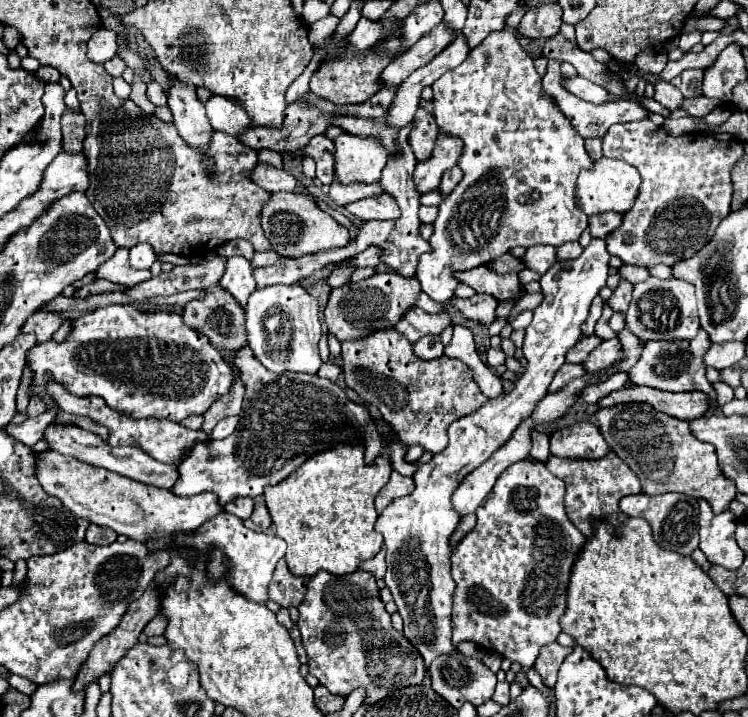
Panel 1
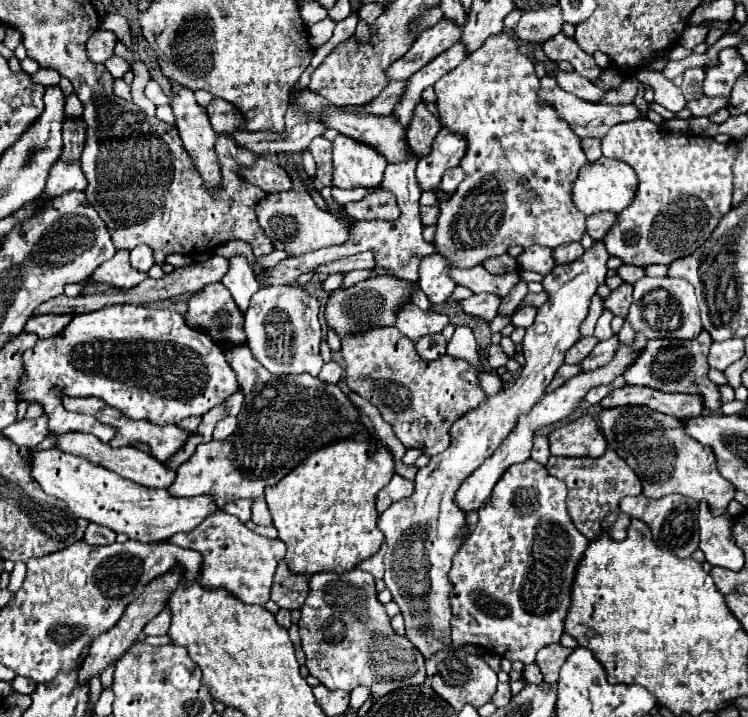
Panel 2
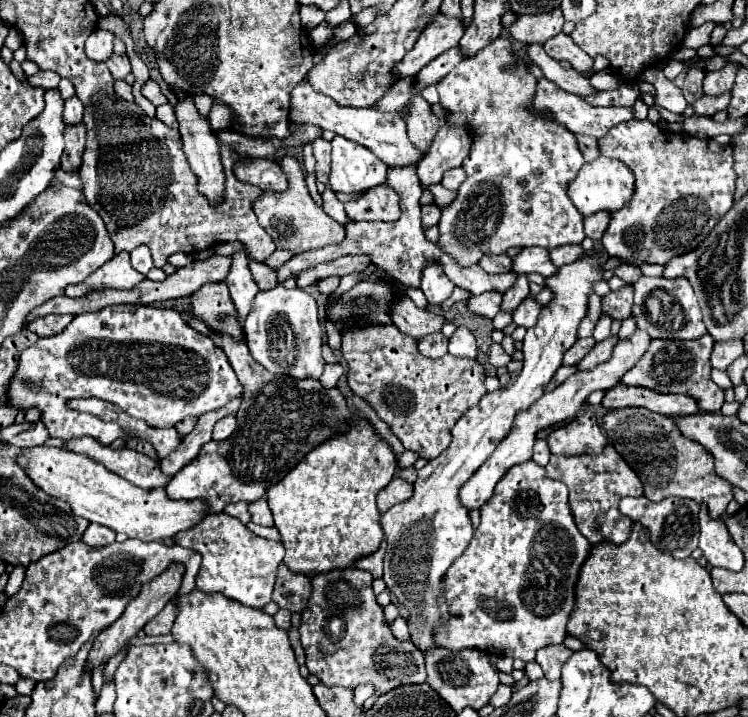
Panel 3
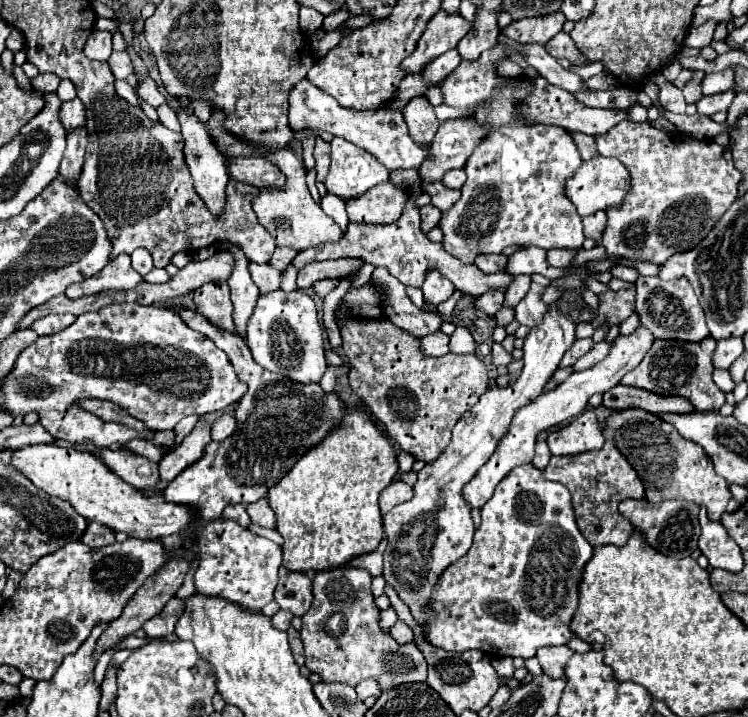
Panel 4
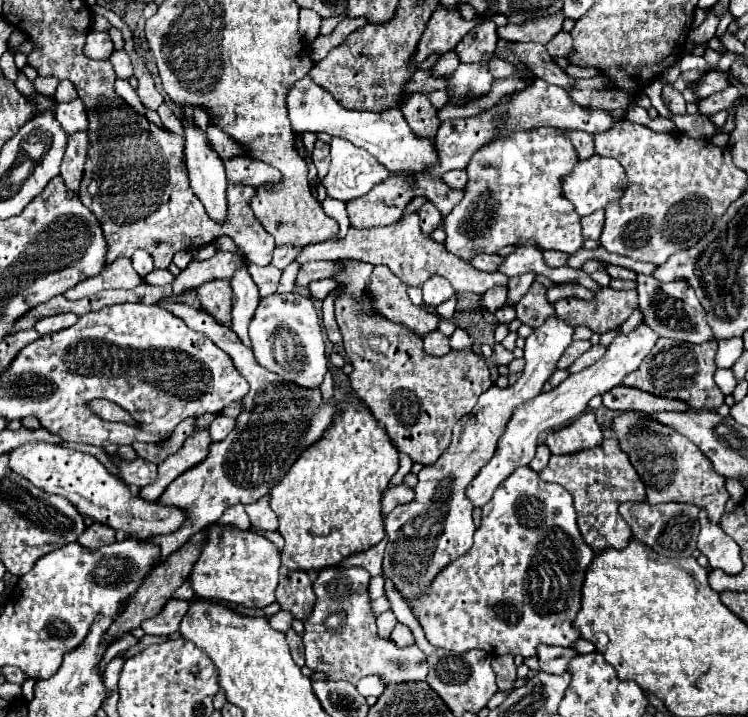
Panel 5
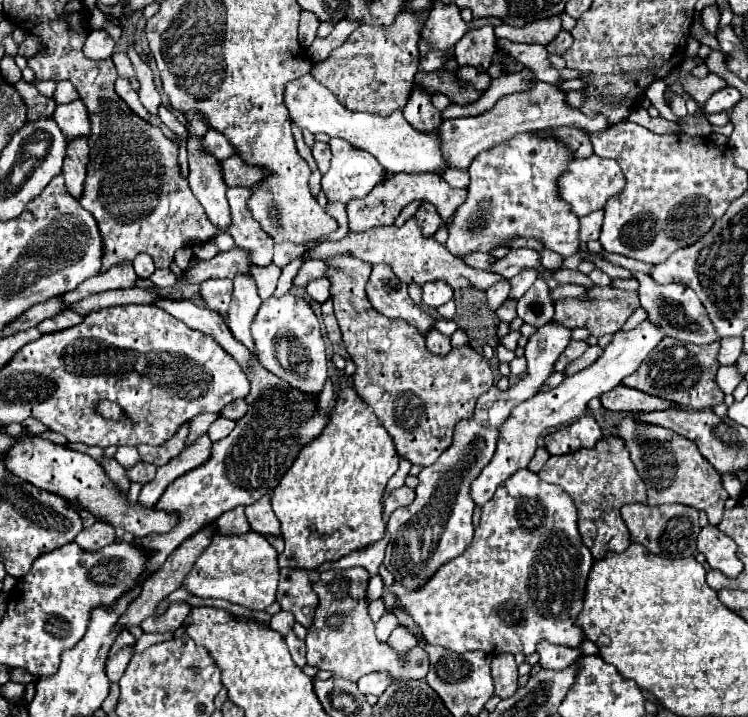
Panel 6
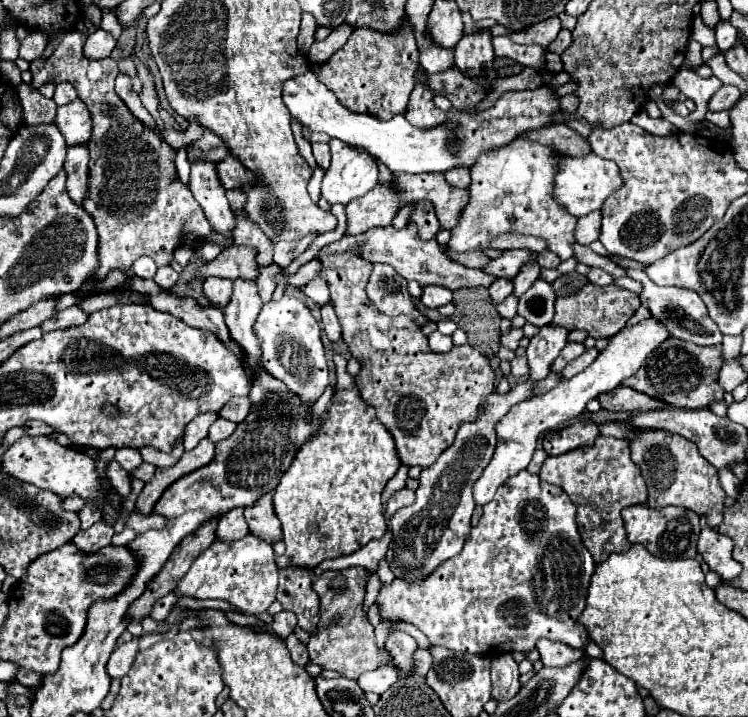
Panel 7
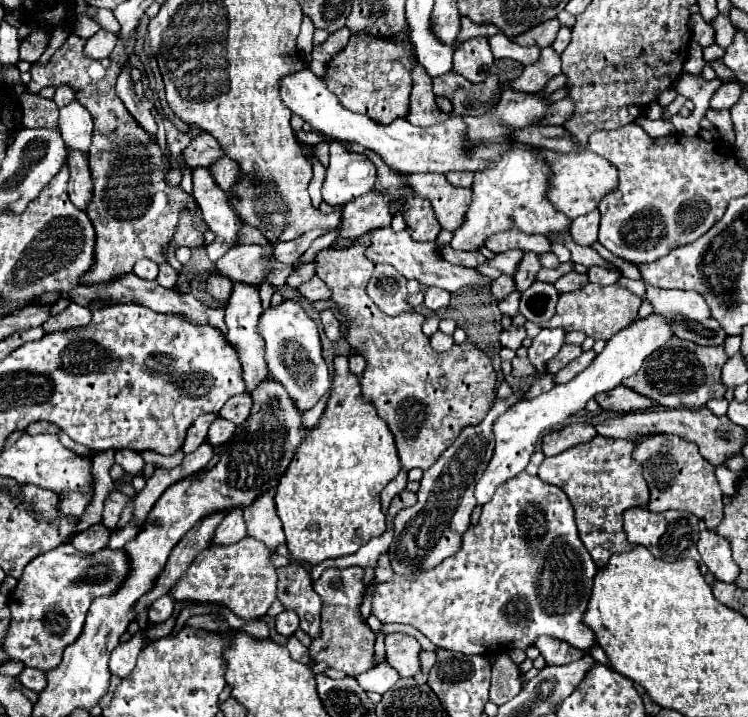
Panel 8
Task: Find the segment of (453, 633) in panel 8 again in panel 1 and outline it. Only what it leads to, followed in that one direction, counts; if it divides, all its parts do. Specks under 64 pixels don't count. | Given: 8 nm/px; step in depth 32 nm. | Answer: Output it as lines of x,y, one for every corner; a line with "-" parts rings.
516,462
506,468
484,504
476,510
476,526
454,548
452,580
456,582
452,606
454,644
470,640
496,650
522,668
514,682
526,688
526,678
538,650
560,634
558,620
566,610
570,568
584,534
564,512
564,482
550,474
542,462

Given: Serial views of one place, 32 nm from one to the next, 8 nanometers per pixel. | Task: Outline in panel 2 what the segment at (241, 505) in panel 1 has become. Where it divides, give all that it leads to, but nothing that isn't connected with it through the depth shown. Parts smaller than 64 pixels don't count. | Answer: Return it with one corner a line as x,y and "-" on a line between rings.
242,498
242,500
238,500
238,502
226,504
224,510
226,510
228,514
234,514
236,518
240,518
242,522
246,522
246,520
250,520
250,506
252,506
252,500

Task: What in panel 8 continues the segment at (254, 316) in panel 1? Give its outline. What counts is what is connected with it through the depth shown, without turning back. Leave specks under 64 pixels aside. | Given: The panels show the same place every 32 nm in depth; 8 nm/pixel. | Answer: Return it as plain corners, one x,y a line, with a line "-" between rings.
282,300
280,304
264,310
258,322
258,334
264,338
268,372
286,386
300,412
310,410
324,392
330,390
330,374
322,356
318,324
308,316
298,300

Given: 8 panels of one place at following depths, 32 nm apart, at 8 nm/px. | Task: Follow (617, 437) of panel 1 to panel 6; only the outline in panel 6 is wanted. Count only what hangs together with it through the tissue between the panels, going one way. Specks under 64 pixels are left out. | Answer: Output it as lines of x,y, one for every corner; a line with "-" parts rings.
628,414
616,424
618,438
624,442
630,452
630,460
634,462
640,478
648,488
648,504
688,504
696,510
704,510
708,514
710,524
718,524
722,520
724,502
728,500
728,492
722,486
720,474
710,466
710,462
700,454
700,450
688,440
672,430
660,426
646,426
636,420
634,414

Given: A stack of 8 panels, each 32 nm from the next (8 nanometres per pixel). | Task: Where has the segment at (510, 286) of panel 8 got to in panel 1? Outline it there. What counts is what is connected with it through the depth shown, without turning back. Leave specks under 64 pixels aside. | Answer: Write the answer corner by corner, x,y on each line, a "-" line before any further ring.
474,294
472,298
450,298
450,304
460,310
468,320
480,324
482,328
488,328
494,320
498,300
488,294

